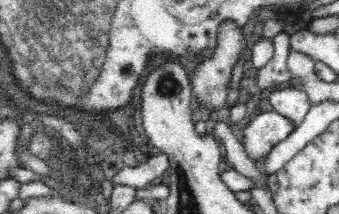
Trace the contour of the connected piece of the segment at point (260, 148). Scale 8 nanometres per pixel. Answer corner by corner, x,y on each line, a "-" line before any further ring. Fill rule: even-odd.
278,112
260,113
243,130
243,147
248,157
258,166
270,150
296,130
297,122

